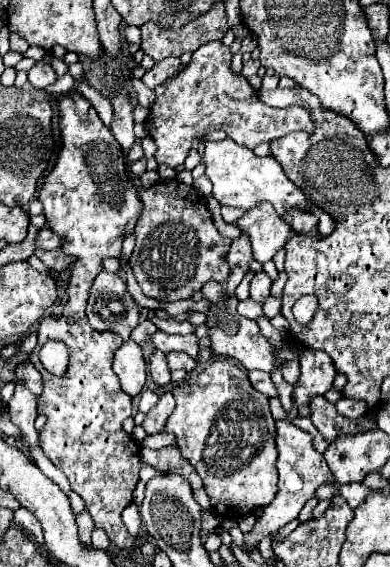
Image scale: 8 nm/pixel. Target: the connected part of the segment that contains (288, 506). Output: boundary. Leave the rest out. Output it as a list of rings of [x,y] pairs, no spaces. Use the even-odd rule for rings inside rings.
[[[277,421],[277,449],[279,449],[279,461],[277,461],[277,469],[279,469],[279,491],[277,497],[265,507],[263,515],[257,519],[255,527],[245,535],[245,549],[257,549],[259,541],[267,535],[277,533],[283,525],[287,525],[291,519],[297,519],[299,511],[303,509],[303,505],[315,497],[317,487],[321,485],[329,485],[333,483],[333,475],[323,459],[321,453],[315,451],[313,447],[313,437],[301,429],[297,429],[295,425],[287,423],[287,421]]]

